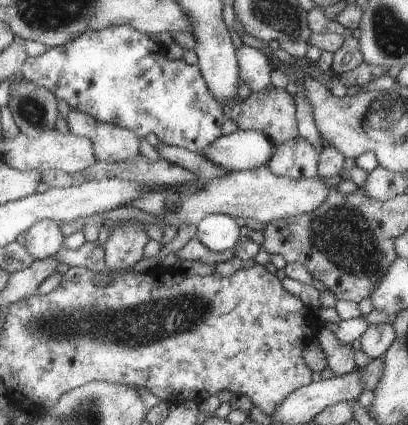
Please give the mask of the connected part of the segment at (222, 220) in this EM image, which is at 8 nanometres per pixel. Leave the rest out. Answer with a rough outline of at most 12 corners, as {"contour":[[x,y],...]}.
{"contour":[[208,214],[196,237],[212,254],[240,240],[235,217]]}

